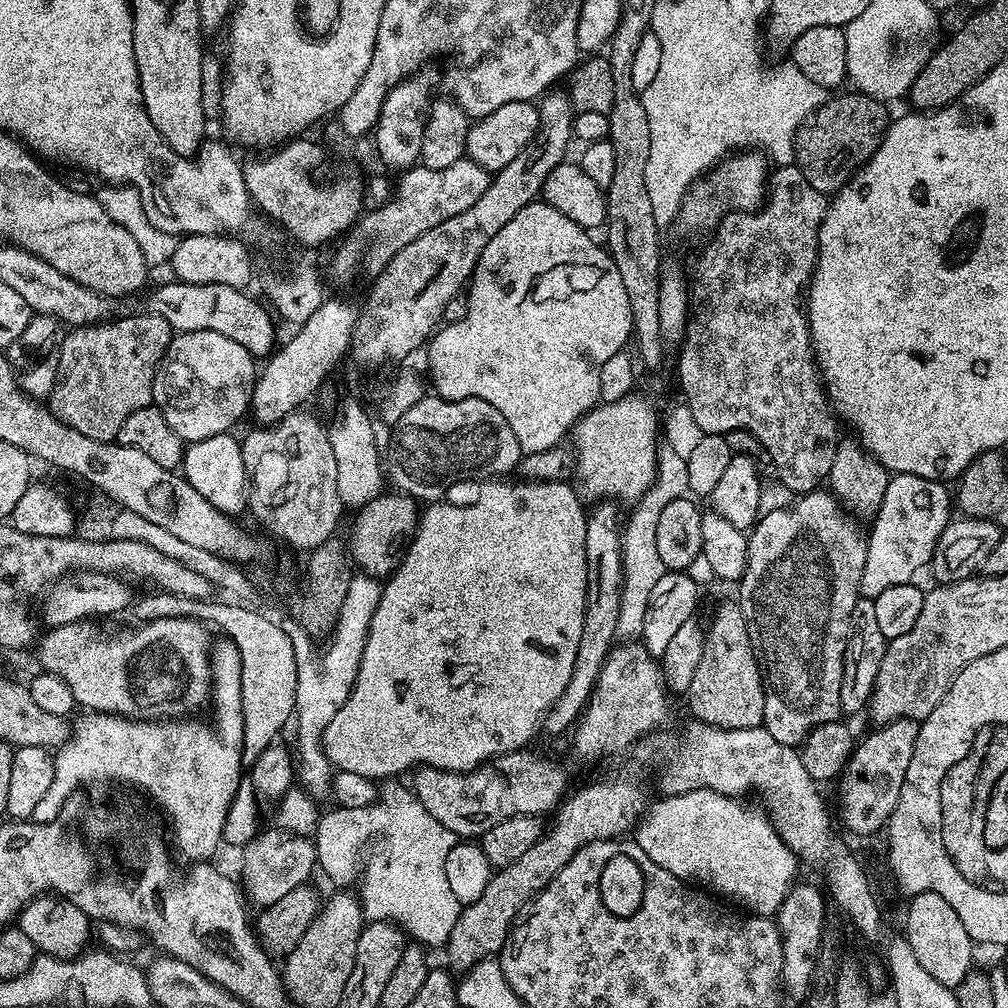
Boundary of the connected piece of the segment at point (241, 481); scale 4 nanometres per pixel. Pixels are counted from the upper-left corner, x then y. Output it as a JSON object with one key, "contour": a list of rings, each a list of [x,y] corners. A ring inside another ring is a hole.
{"contour":[[[223,432],[214,434],[214,438],[191,441],[184,449],[182,463],[182,475],[185,480],[190,482],[190,486],[194,486],[194,490],[198,490],[198,494],[202,494],[202,498],[206,498],[206,502],[210,502],[210,506],[229,514],[236,514],[235,512],[245,511],[248,508],[248,482],[250,479],[250,474],[242,462],[241,441],[235,440],[234,437],[235,435]]]}

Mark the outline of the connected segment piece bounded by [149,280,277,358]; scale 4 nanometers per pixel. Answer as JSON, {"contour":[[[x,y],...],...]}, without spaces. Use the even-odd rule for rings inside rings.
{"contour":[[[177,280],[170,282],[151,296],[149,311],[165,318],[173,331],[181,333],[211,330],[233,339],[258,358],[269,355],[275,349],[277,343],[275,319],[269,309],[260,300],[259,303],[248,296],[247,291],[224,286],[222,283],[190,284]]]}

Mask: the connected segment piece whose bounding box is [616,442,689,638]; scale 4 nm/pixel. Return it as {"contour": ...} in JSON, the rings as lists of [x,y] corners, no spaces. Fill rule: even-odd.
{"contour":[[[661,443],[656,454],[656,480],[646,490],[646,494],[635,503],[632,514],[622,530],[620,549],[624,554],[624,597],[618,610],[617,637],[636,638],[644,631],[646,610],[650,606],[650,594],[658,586],[658,578],[665,574],[664,563],[658,554],[658,518],[670,502],[688,496],[688,479],[686,478],[686,459],[677,455],[677,451],[668,443]]]}

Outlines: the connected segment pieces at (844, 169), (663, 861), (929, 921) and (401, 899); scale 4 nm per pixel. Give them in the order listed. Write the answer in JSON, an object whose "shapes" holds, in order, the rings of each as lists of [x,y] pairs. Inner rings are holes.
{"shapes":[[[[849,90],[845,96],[825,99],[820,109],[796,134],[795,167],[802,170],[806,182],[814,190],[835,194],[855,176],[861,164],[876,153],[885,132],[888,131],[889,105],[866,94]]],[[[714,790],[664,796],[636,825],[634,842],[646,850],[650,862],[658,862],[677,880],[733,900],[728,902],[745,913],[772,918],[797,883],[798,859],[776,833],[767,811],[740,803],[744,802]]],[[[923,892],[912,896],[909,901],[903,935],[910,942],[910,950],[914,950],[914,955],[918,958],[918,962],[922,962],[926,974],[938,978],[942,986],[954,990],[973,967],[974,942],[970,934],[966,934],[966,926],[962,926],[958,914],[954,914],[954,906],[950,906],[950,902],[942,898],[942,894]]],[[[404,788],[390,789],[385,800],[383,797],[370,806],[336,806],[333,812],[325,811],[314,833],[316,862],[319,871],[324,871],[340,890],[347,889],[360,868],[364,868],[360,900],[365,921],[386,920],[398,924],[411,939],[412,936],[416,939],[413,941],[429,949],[443,949],[462,907],[446,879],[446,858],[458,838]]]]}

